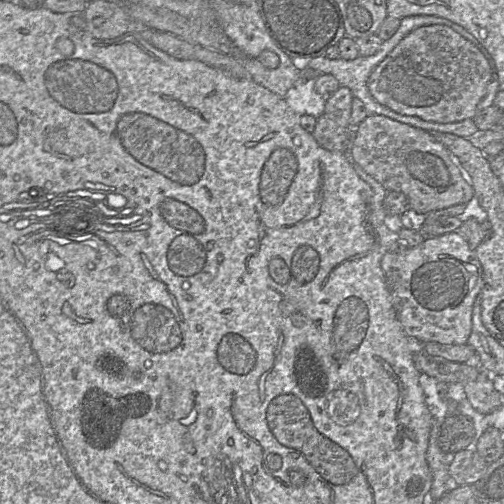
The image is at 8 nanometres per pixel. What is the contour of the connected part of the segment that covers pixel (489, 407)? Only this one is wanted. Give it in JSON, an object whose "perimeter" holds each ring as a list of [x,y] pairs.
{"perimeter":[[[481,371],[476,380],[464,384],[466,397],[477,412],[490,414],[503,405],[502,395],[498,393],[491,375]]]}

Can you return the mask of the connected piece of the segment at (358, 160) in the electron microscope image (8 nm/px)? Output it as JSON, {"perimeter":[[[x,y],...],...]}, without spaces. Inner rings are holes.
{"perimeter":[[[381,115],[367,116],[356,128],[351,147],[352,160],[387,191],[403,193],[410,205],[410,212],[424,217],[434,211],[458,204],[467,204],[474,198],[474,189],[453,154],[431,133]]]}

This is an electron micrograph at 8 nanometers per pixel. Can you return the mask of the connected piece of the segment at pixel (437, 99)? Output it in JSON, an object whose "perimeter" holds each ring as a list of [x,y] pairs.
{"perimeter":[[[435,24],[419,27],[406,35],[373,69],[367,87],[379,104],[396,113],[429,122],[454,123],[475,117],[490,80],[491,68],[482,52],[452,28]]]}

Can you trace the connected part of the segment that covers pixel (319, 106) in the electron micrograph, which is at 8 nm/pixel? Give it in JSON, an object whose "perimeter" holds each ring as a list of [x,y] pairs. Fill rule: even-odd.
{"perimeter":[[[300,72],[300,78],[285,95],[288,106],[299,116],[318,118],[324,114],[326,101],[316,92],[314,82],[315,78],[303,78]]]}

